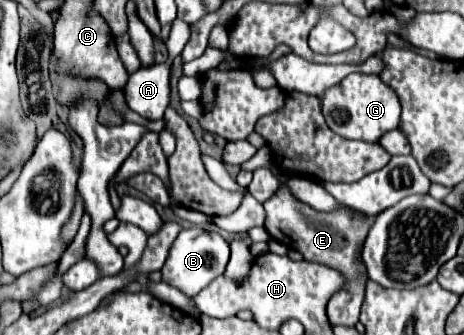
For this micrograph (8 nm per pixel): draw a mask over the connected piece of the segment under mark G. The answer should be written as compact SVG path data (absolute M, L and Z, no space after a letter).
M349 74L339 84L331 86L323 98L323 116L333 132L349 140L377 142L385 132L399 126L401 104L397 94L393 94L375 74Z

